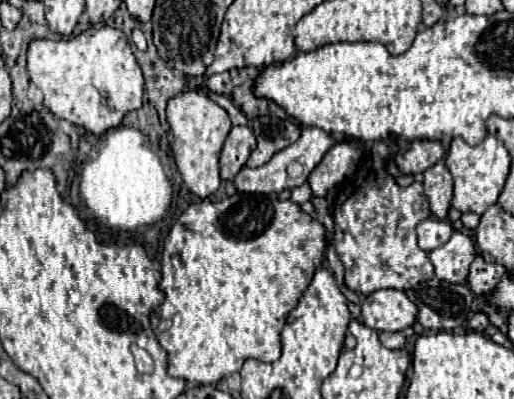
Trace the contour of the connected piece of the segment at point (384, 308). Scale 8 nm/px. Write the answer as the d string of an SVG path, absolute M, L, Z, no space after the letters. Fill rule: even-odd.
M377 290L361 304L361 322L377 332L399 332L413 326L417 312L403 290Z

